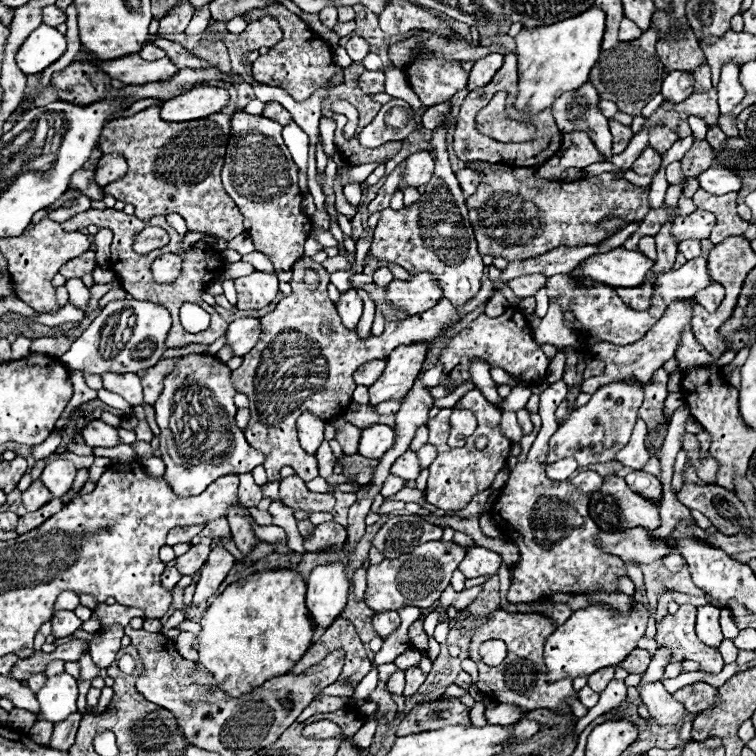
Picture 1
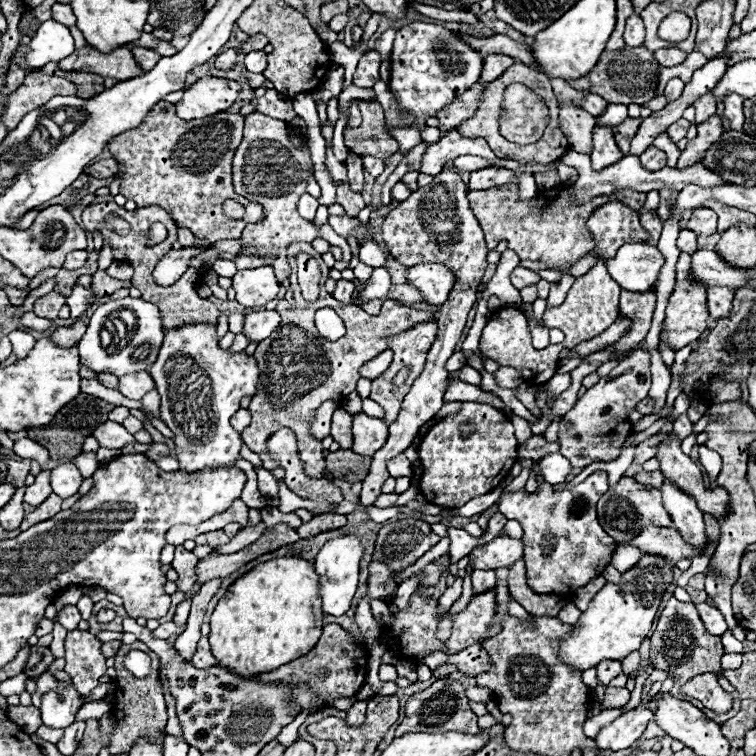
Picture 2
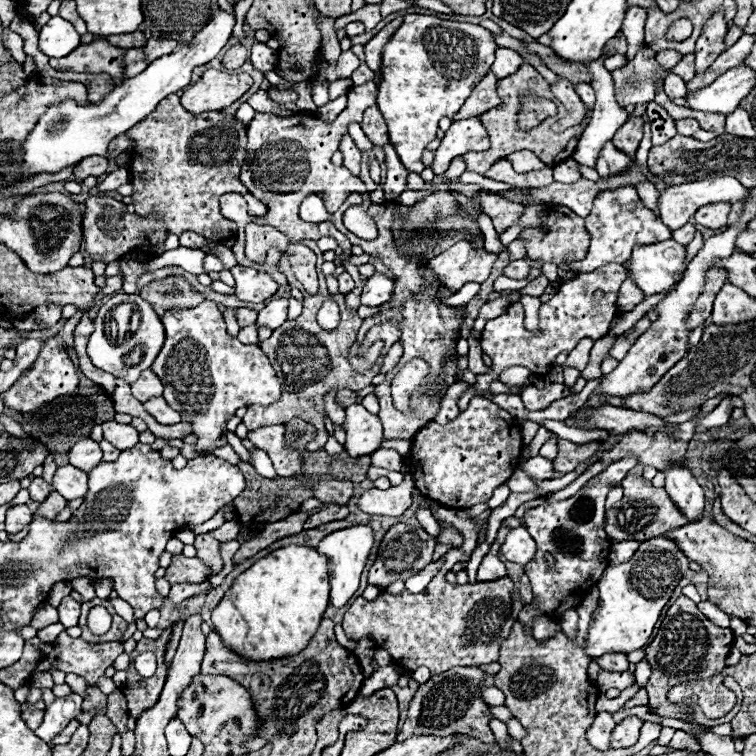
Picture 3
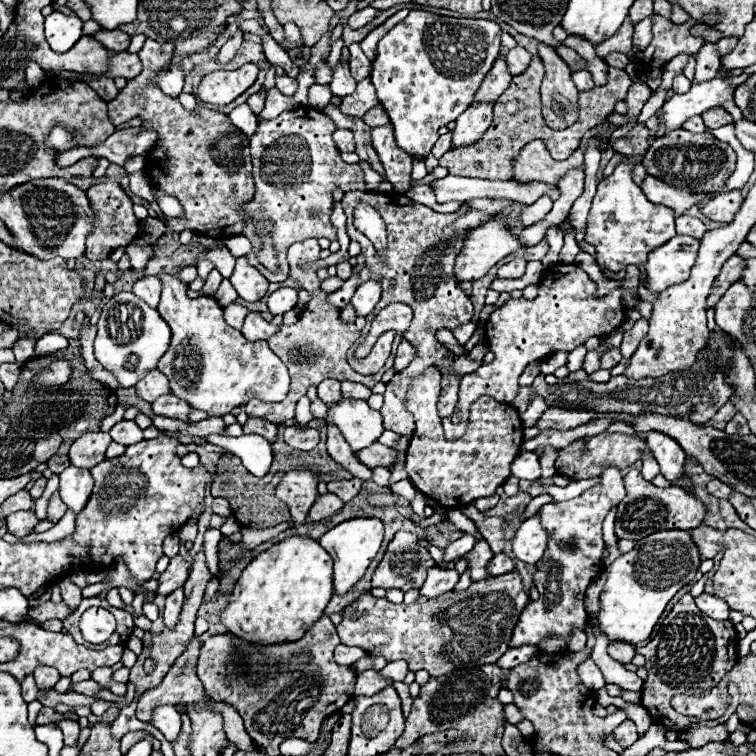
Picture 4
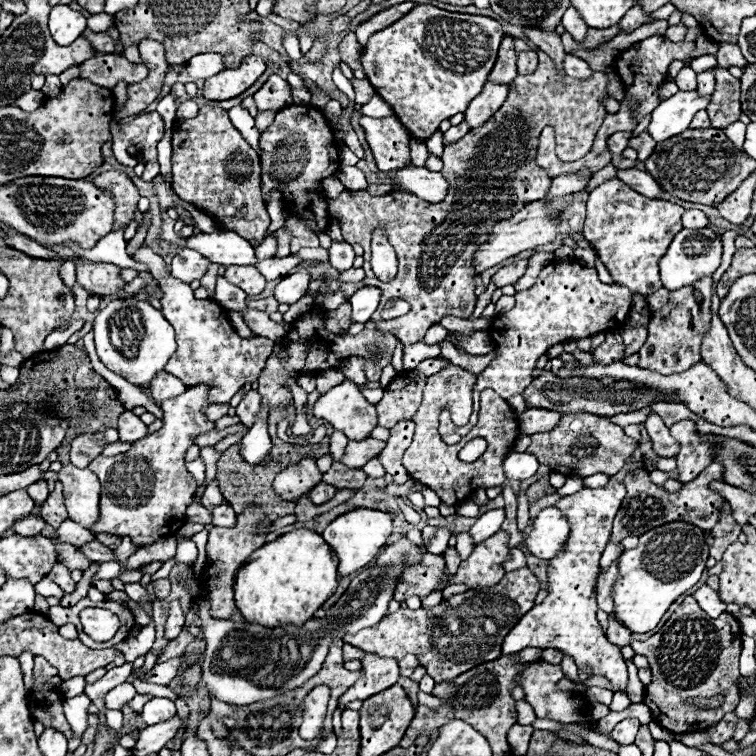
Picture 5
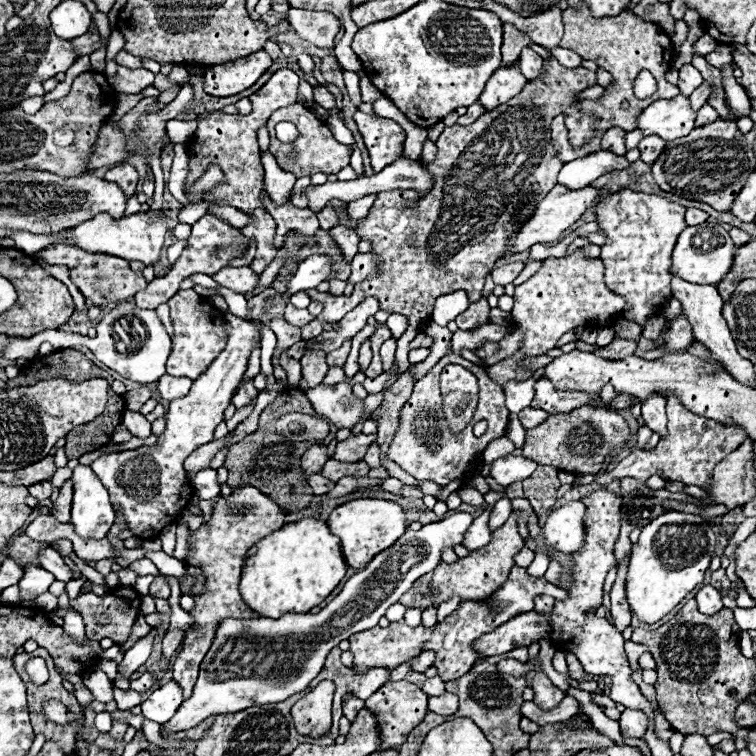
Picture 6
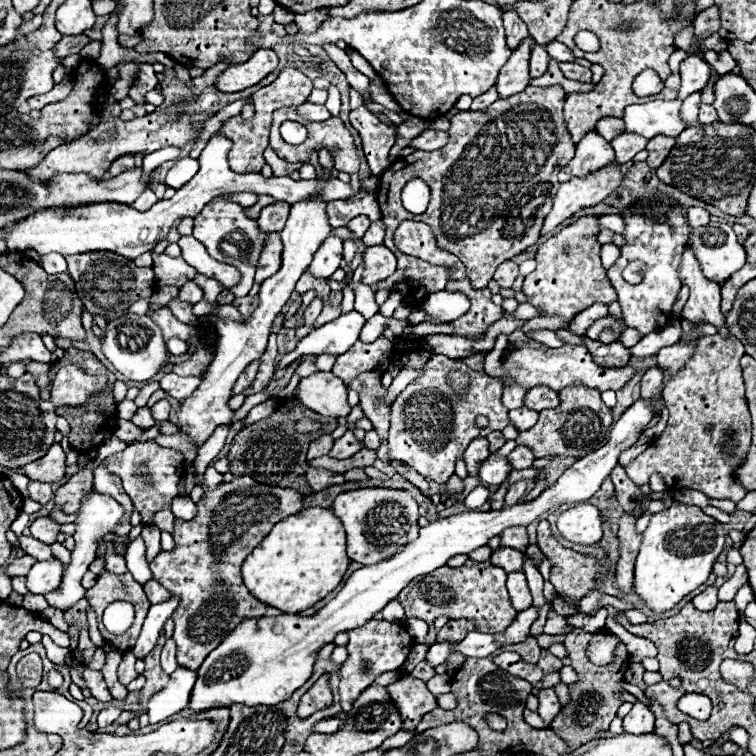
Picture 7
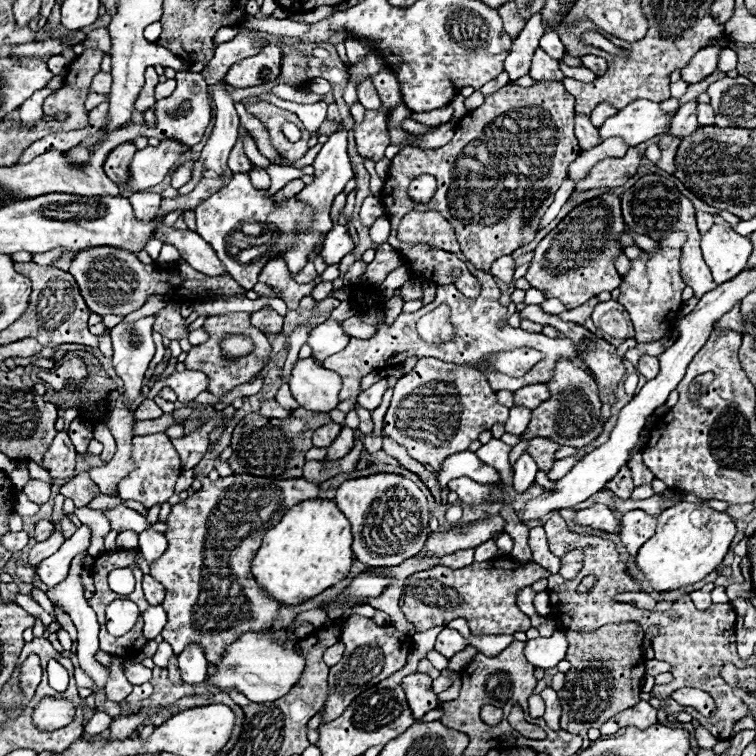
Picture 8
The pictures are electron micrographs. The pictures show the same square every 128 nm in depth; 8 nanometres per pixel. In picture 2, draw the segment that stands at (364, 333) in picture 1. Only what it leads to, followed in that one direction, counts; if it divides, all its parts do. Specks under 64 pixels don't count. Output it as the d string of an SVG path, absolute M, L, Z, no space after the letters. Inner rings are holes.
M358 262L356 266L354 266L354 274L356 274L356 278L358 278L358 298L362 296L362 290L364 290L364 286L366 286L366 282L368 282L368 278L370 278L370 274L372 274L372 268L370 266L366 266L366 264L362 264L362 262Z

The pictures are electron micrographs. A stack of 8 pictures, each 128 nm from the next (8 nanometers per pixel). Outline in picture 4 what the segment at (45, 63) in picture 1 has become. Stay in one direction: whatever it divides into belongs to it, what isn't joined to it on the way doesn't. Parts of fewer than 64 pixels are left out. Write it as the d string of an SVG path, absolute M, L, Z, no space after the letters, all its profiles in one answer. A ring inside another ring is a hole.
M52 12L46 16L46 40L54 52L66 52L80 40L82 20L76 16L66 16L62 12Z

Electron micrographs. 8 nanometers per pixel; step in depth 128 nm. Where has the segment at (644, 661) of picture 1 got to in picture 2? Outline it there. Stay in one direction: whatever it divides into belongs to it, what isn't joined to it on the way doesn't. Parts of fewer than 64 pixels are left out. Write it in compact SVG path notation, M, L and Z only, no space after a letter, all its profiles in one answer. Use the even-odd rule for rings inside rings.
M632 652L632 654L628 654L628 656L622 660L624 674L632 674L632 672L636 672L636 670L640 668L640 664L642 664L642 656L640 656L640 652Z

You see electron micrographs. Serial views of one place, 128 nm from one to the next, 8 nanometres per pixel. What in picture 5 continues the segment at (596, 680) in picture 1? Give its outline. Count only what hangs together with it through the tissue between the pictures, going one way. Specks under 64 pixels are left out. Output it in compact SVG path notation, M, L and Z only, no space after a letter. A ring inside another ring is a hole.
M610 618L610 628L608 628L606 636L608 636L608 640L612 640L612 644L616 644L618 648L630 646L630 642L632 642L632 634L630 634L622 624L618 624L618 622L612 620L612 618Z

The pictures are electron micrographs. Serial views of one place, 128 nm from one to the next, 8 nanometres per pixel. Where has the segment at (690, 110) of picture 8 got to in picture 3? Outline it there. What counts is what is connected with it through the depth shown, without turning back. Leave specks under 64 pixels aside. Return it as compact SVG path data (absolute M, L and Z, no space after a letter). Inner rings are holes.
M714 12L712 18L706 20L702 34L696 42L696 72L704 72L704 68L708 68L712 60L720 56L720 52L724 52L726 30L728 24L724 20L724 12Z

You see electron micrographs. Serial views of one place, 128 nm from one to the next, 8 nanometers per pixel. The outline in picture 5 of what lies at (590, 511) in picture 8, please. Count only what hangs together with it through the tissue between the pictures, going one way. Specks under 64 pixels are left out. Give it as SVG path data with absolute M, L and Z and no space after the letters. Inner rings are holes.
M544 508L532 522L524 546L536 558L550 560L554 558L568 540L568 520L560 514L558 508Z

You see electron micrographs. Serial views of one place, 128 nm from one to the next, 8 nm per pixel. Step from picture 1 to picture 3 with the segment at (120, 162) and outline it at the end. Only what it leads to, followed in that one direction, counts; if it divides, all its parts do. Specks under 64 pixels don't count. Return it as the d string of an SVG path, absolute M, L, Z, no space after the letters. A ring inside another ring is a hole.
M92 156L88 160L82 160L76 168L74 168L74 176L84 180L88 176L102 176L106 174L106 168L108 168L108 160L102 158L102 156Z

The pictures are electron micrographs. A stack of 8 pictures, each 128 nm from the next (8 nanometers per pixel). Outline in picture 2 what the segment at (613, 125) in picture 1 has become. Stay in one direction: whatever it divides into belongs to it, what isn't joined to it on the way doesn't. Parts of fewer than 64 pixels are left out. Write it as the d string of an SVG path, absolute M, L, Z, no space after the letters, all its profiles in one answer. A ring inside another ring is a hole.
M628 118L628 120L624 120L624 124L618 124L616 128L612 128L614 138L616 138L616 144L618 144L618 148L620 148L624 154L628 152L630 140L632 140L632 136L636 134L638 126L640 126L640 118Z

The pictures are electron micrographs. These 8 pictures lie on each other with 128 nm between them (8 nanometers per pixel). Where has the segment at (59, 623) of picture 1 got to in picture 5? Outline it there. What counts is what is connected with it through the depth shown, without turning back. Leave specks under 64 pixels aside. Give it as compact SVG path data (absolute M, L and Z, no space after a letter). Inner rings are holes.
M116 561L100 563L99 570L92 578L92 583L98 579L111 580L122 573L122 567ZM56 562L52 566L52 572L48 574L50 580L54 580L66 594L72 594L76 590L76 582L70 578L70 570L66 566L62 566L60 562Z

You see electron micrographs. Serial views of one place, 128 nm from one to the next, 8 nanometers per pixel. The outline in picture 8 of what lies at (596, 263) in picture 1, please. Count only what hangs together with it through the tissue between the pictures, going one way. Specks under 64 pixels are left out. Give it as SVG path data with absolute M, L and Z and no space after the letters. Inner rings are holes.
M714 224L702 234L702 254L712 270L714 282L722 284L738 276L746 268L752 244L746 236L736 234L730 226Z

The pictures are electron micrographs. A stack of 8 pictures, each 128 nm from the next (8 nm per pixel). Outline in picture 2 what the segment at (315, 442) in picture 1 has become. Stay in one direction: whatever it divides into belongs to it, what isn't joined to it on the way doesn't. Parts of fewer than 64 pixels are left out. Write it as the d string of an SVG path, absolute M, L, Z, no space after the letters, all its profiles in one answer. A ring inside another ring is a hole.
M324 402L318 412L314 414L312 422L310 422L310 432L316 440L324 440L328 434L330 434L330 418L332 418L332 412L336 408L342 408L342 404L338 402Z

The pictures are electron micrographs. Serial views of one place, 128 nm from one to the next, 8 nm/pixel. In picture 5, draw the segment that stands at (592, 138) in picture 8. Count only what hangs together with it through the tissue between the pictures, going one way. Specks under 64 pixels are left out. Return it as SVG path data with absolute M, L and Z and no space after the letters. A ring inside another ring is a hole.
M618 170L618 178L624 180L626 184L630 184L642 196L650 196L650 198L660 200L662 194L664 194L660 184L648 172L642 172L642 170ZM572 174L572 176L558 176L556 180L552 180L550 184L550 190L548 190L548 198L558 198L558 196L564 196L564 194L574 194L574 192L582 192L588 184L588 176L578 176L578 174Z

